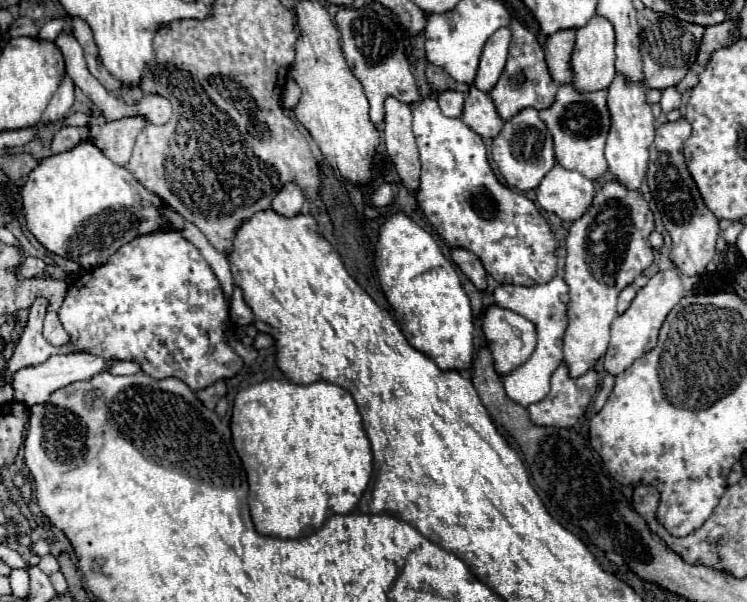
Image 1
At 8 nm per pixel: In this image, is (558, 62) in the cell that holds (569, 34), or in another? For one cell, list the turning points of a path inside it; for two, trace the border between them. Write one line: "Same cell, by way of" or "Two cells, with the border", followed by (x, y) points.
Same cell, by way of (560, 47)

